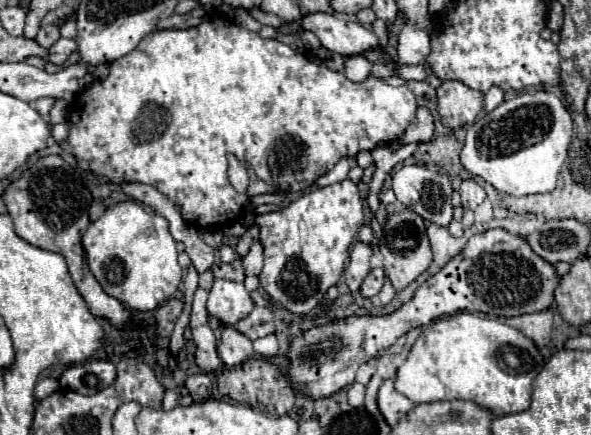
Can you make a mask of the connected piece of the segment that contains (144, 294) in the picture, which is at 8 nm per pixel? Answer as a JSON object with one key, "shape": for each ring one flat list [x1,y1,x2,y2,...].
{"shape":[[117,203,93,221,83,235,87,263,103,291,129,309,153,311,165,303,181,283,181,267,177,263,175,239,163,215,147,211,141,203]]}

